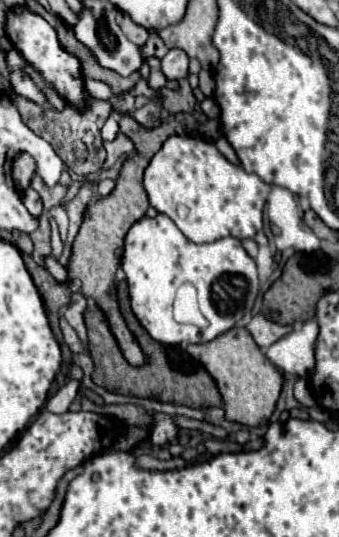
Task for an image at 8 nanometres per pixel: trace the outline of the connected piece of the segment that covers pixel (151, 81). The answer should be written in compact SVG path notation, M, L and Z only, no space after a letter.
M147 58L144 60L148 66L150 66L150 75L148 78L148 84L153 89L160 89L167 83L165 76L160 72L160 59Z

